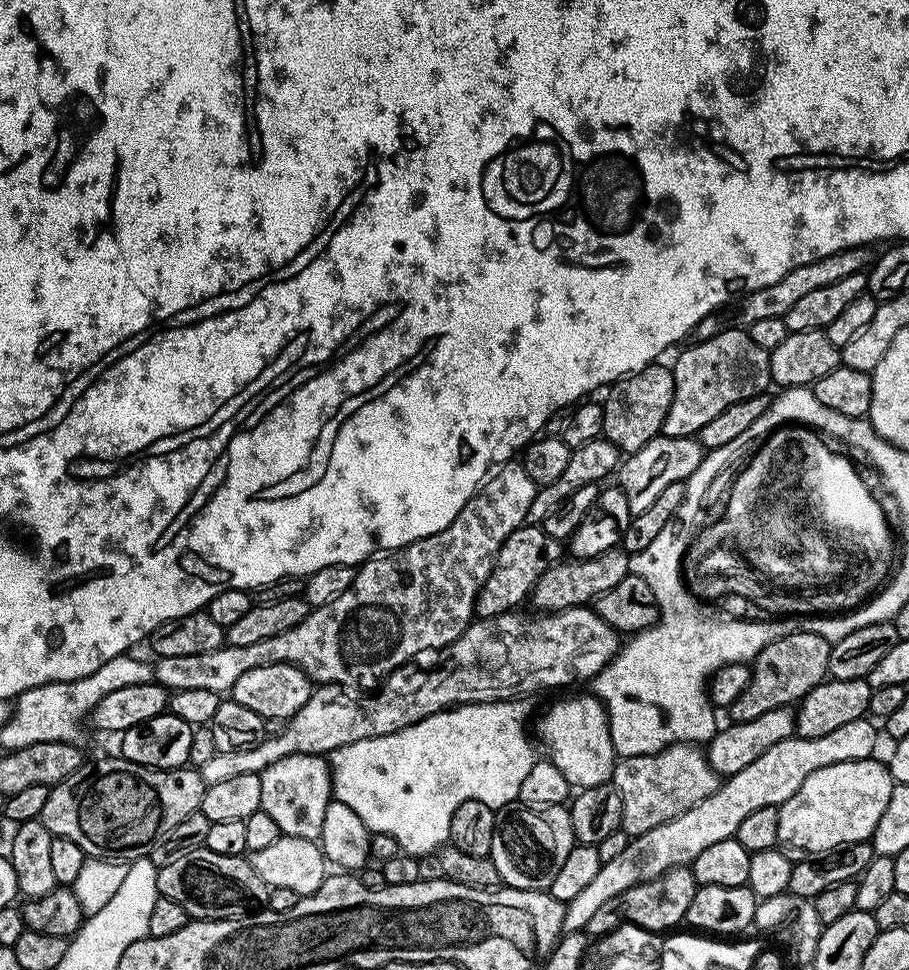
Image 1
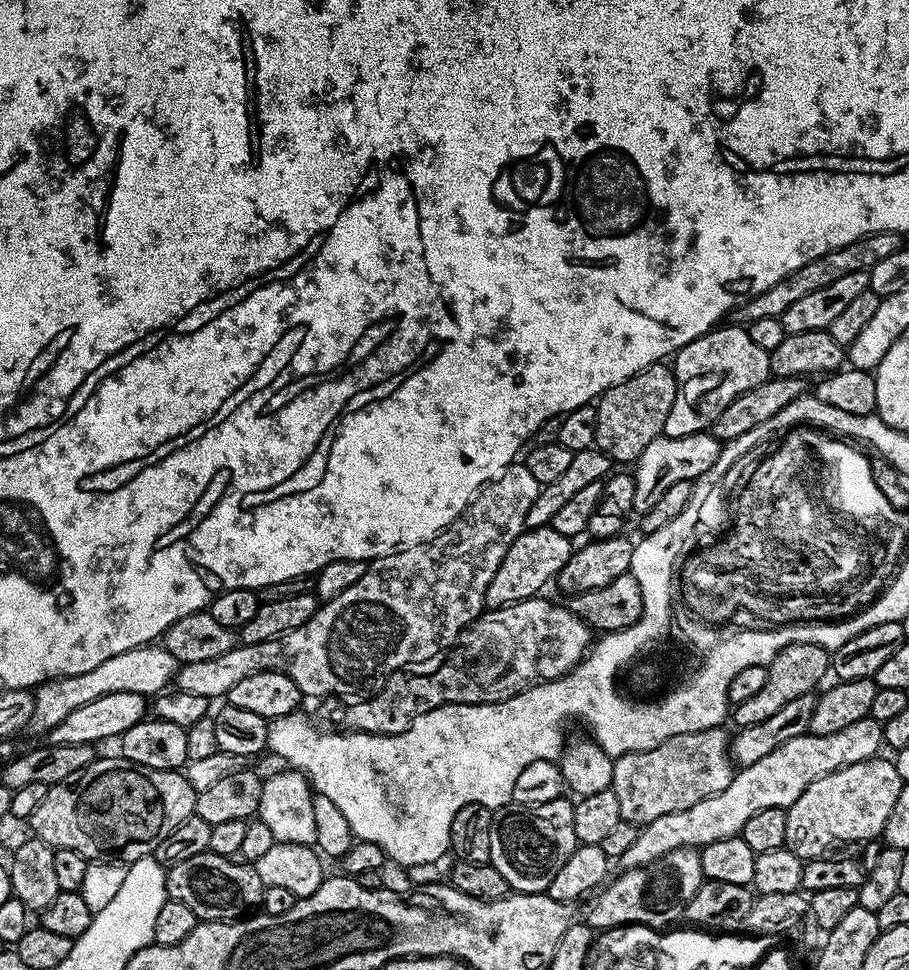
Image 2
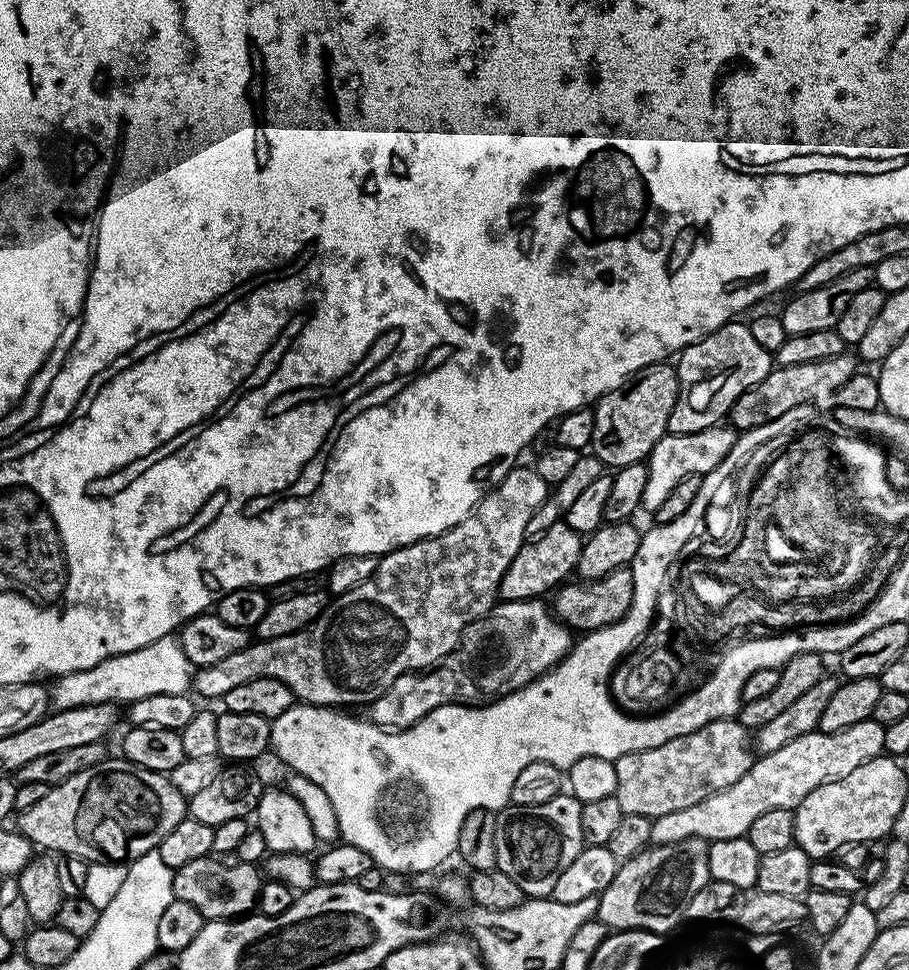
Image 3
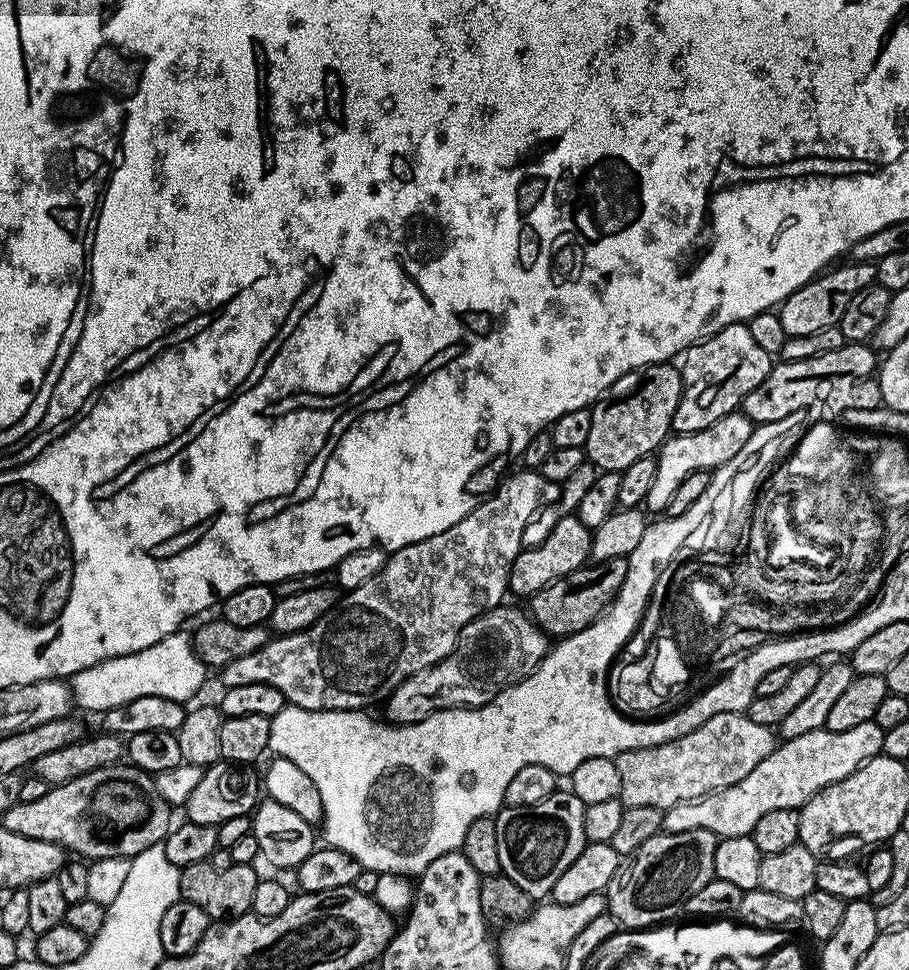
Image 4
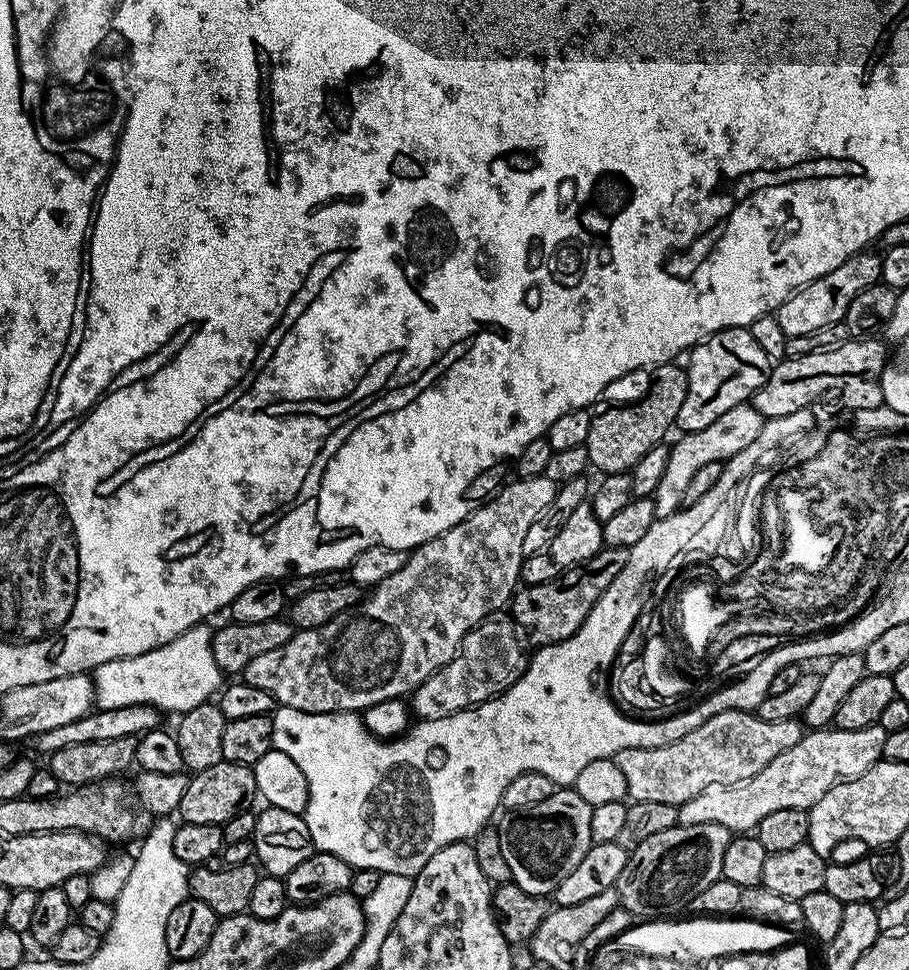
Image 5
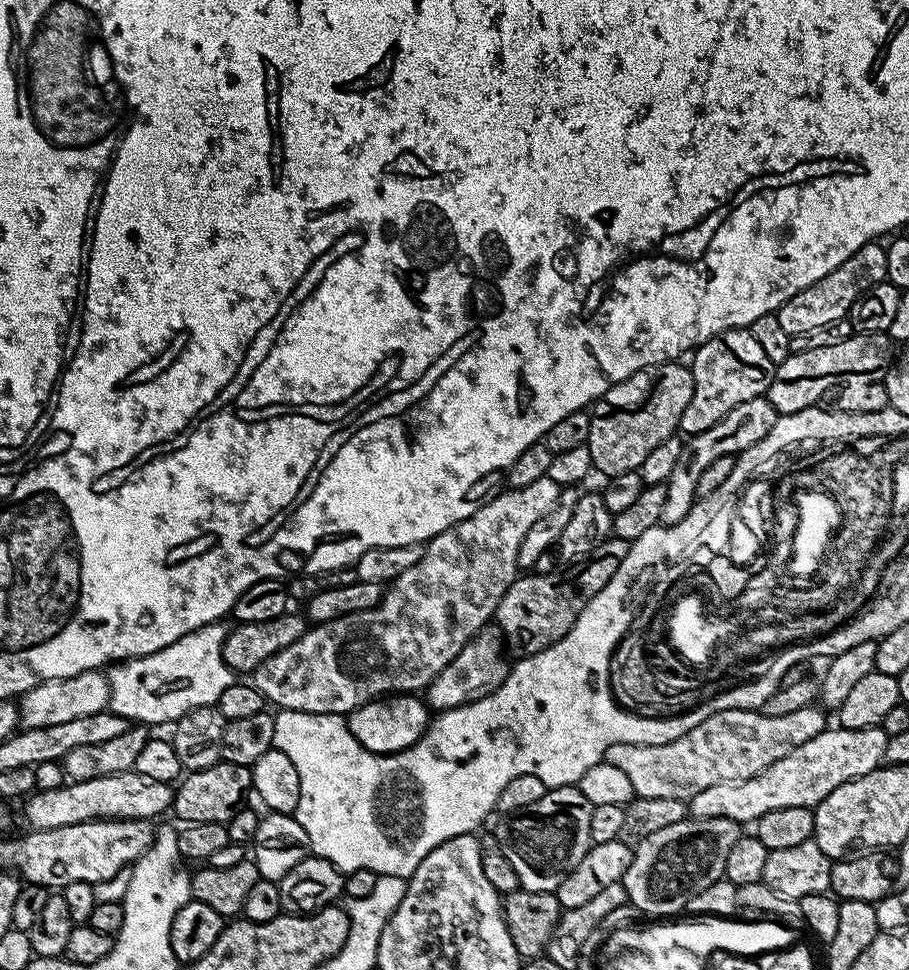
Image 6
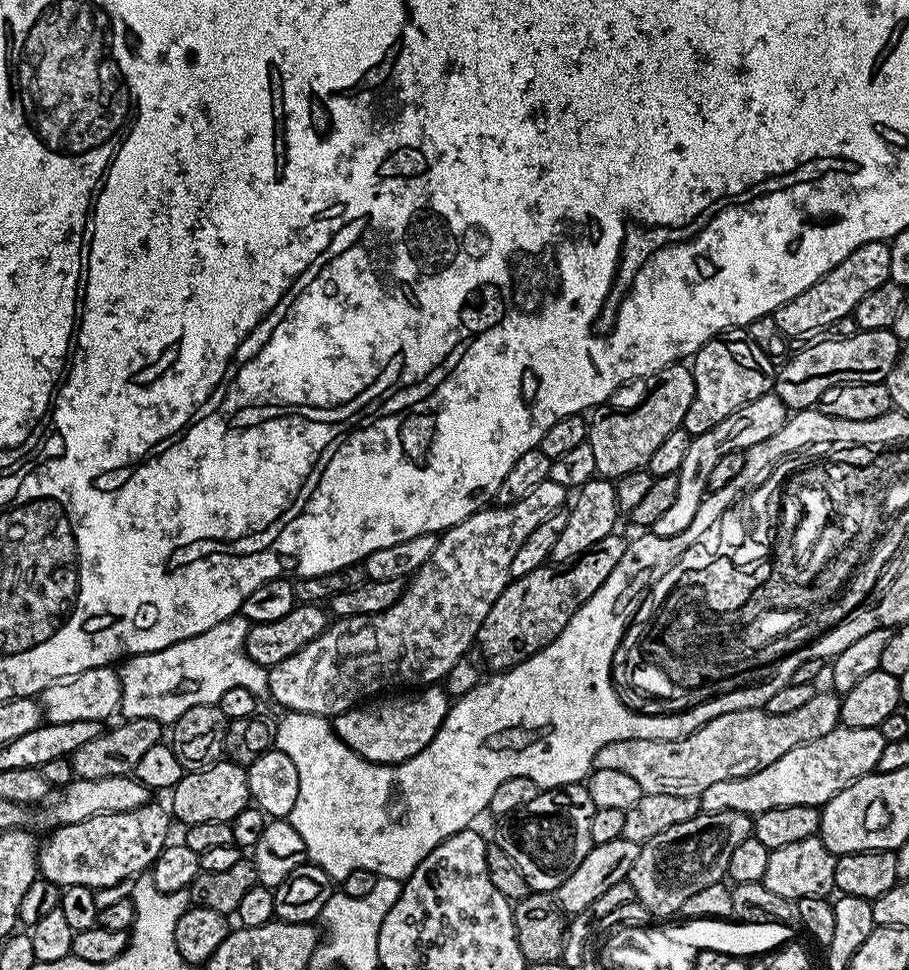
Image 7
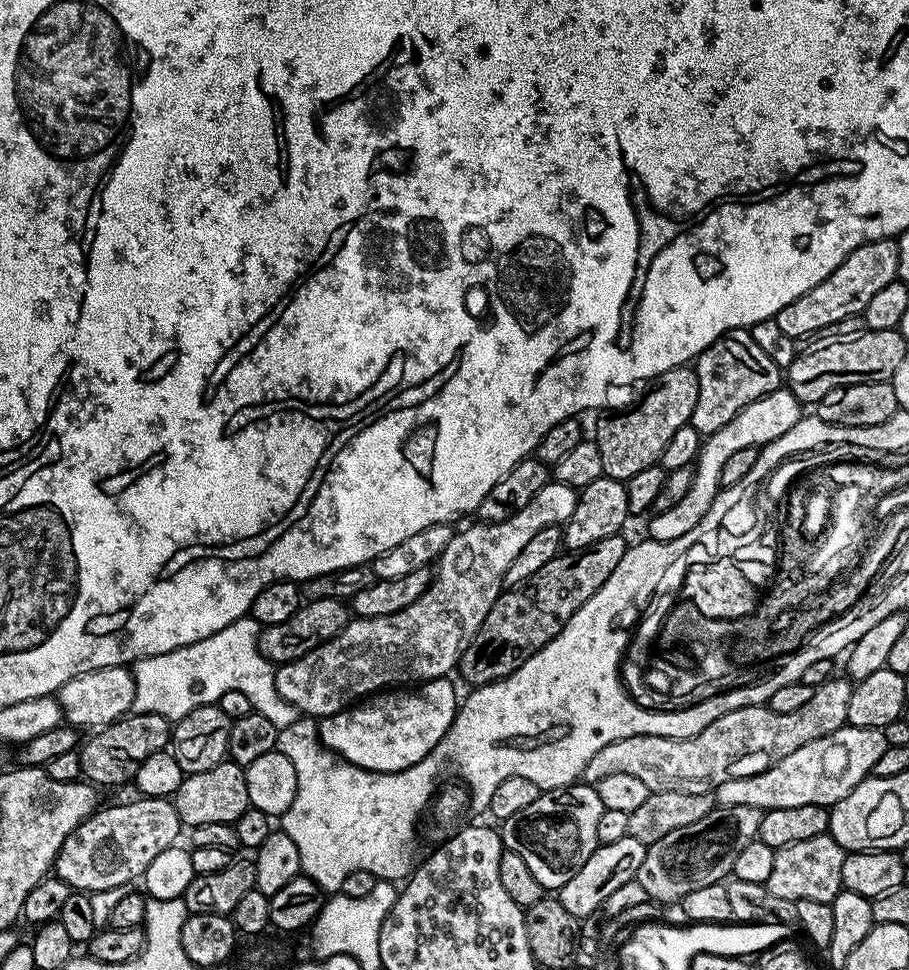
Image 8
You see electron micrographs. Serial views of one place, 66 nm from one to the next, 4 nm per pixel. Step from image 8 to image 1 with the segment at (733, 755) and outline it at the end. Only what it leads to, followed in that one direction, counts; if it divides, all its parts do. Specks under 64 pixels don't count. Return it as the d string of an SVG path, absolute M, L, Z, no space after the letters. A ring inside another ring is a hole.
M671 744L654 754L638 754L617 759L611 783L622 798L621 829L629 836L641 836L678 814L686 814L698 802L710 798L719 790L721 777L710 766L705 749L695 744Z

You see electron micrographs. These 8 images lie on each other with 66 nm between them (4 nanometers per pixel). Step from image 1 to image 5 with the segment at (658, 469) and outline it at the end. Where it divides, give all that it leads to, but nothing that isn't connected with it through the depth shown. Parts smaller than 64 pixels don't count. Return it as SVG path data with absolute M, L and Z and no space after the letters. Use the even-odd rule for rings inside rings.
M745 402L734 406L734 410L726 410L722 418L714 418L706 430L689 432L681 435L680 441L669 447L670 462L666 462L666 471L662 473L662 482L658 482L654 497L654 510L657 517L672 516L682 508L682 494L686 494L686 486L702 466L709 462L727 462L731 456L746 450L750 442L763 437L764 416L752 408L751 403Z

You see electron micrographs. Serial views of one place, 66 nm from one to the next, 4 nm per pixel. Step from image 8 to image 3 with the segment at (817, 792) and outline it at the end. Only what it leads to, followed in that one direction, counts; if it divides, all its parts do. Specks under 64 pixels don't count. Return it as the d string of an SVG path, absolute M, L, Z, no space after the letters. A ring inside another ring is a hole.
M867 720L846 730L837 732L815 731L794 742L774 750L774 754L753 759L750 770L738 778L726 790L716 792L686 810L674 810L674 814L662 814L652 822L650 838L653 845L682 842L682 838L702 838L709 842L722 838L747 836L750 826L765 811L775 808L796 809L810 794L831 780L846 778L862 762L870 762L884 752L884 728L878 722Z

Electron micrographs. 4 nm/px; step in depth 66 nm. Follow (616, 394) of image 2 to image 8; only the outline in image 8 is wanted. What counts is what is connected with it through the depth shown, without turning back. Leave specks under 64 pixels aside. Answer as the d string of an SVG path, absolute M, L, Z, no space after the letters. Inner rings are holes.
M695 367L666 370L651 381L649 388L652 389L633 408L625 412L605 411L605 416L596 424L594 439L602 454L602 470L610 478L626 482L634 478L634 474L646 470L646 466L659 464L662 450L666 450L670 438L674 438L674 433L691 421L698 402Z

